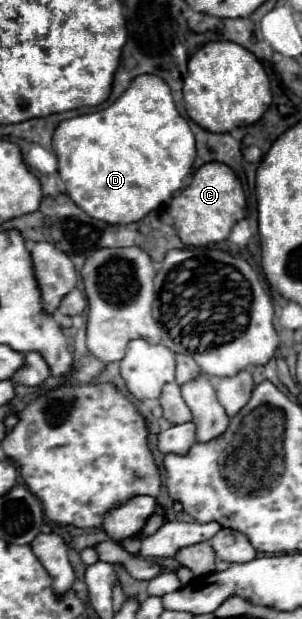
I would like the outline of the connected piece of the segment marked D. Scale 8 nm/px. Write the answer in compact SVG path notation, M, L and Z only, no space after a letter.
M141 75L133 79L131 87L107 109L63 121L55 129L53 151L59 159L59 177L73 203L93 219L115 225L143 219L183 187L195 159L195 137L189 123L177 113L167 83L155 75Z

